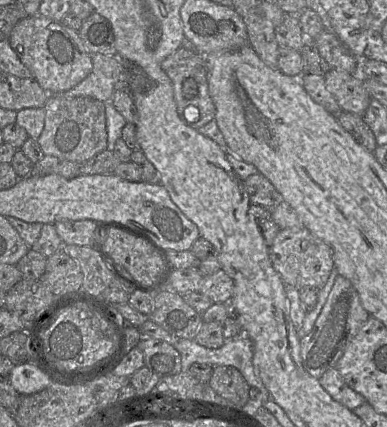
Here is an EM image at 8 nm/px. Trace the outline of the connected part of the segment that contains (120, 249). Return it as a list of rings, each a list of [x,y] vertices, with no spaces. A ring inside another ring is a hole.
[[[103,227],[99,234],[100,248],[137,282],[150,285],[163,271],[159,253],[144,238],[122,230]]]

